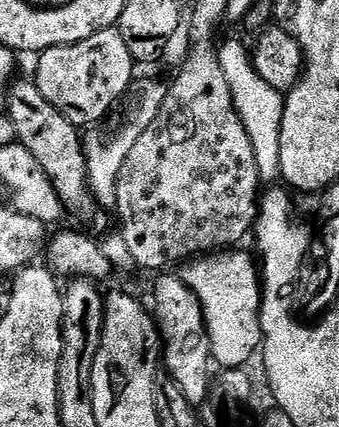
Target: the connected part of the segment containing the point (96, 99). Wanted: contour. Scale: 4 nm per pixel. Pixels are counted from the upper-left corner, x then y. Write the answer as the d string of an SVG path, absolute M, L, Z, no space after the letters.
M116 26L104 28L82 42L47 48L37 60L34 79L42 98L77 126L98 123L132 84L134 61Z

